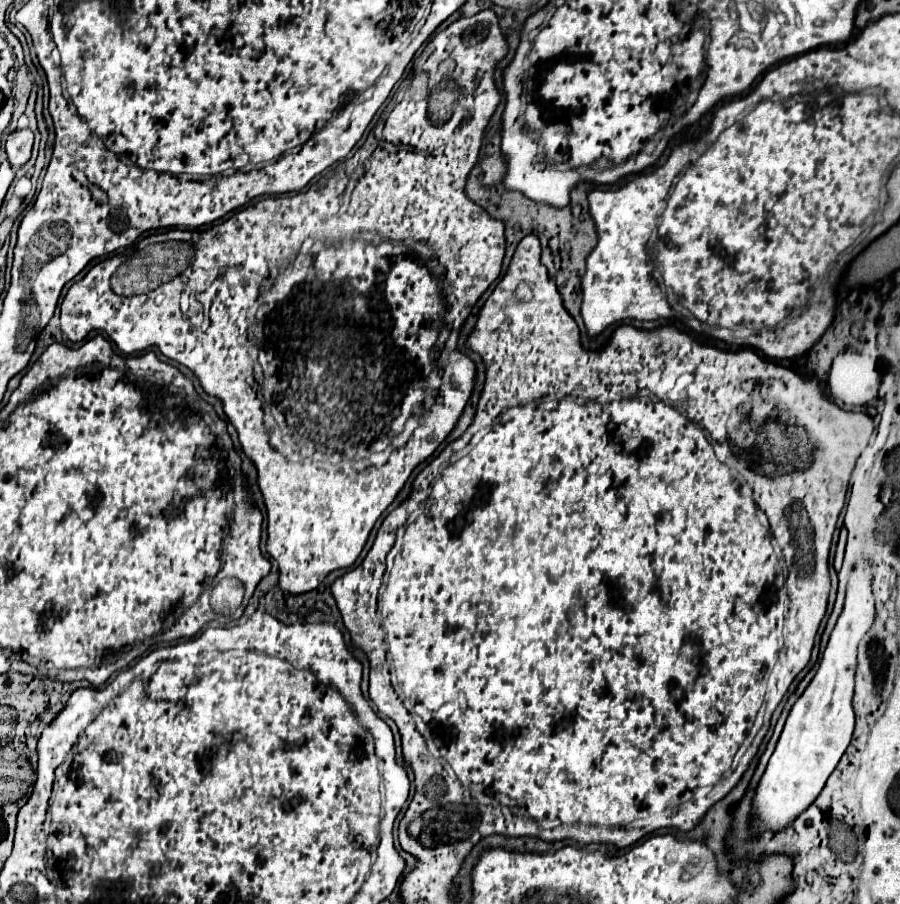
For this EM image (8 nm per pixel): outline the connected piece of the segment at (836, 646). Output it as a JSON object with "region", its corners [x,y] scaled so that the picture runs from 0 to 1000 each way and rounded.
{"region":[[[952,624],[941,644],[937,677],[921,704],[908,746],[894,765],[881,779],[872,805],[866,814],[852,852],[841,869],[837,887],[839,918],[868,918],[877,914],[914,874],[919,861],[928,852],[948,812],[948,761],[952,739],[952,715],[972,684],[972,659],[968,650],[968,626]]]}

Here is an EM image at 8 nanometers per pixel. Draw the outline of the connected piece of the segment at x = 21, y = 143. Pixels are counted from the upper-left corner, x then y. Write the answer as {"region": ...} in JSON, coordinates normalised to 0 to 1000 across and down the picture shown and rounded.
{"region":[[[32,142],[17,144],[8,150],[8,173],[14,188],[21,188],[32,175],[37,164],[37,146]]]}

